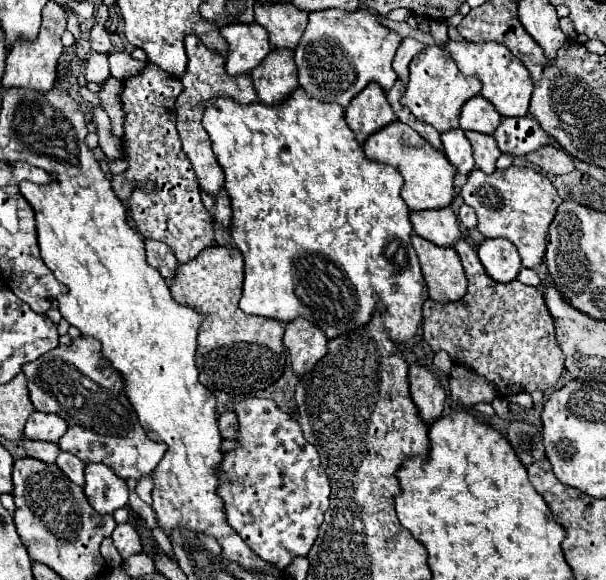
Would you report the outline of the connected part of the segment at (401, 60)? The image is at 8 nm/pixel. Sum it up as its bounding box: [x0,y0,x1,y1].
[392,38,424,86]

